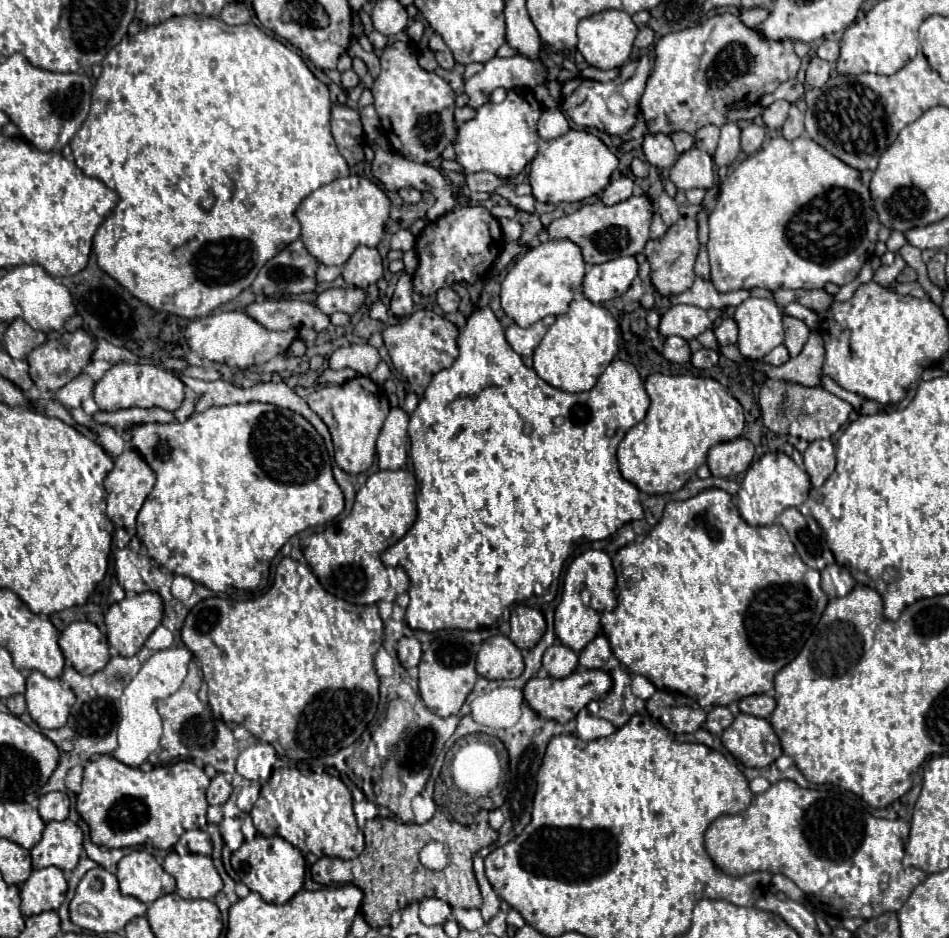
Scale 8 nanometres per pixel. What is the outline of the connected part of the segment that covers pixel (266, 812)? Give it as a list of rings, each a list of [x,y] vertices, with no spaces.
[[[280,768],[276,770],[268,784],[262,786],[260,798],[256,800],[252,812],[250,812],[254,826],[264,836],[280,836],[288,840],[292,846],[296,846],[303,855],[313,853],[318,858],[328,856],[330,858],[356,858],[365,848],[364,835],[356,826],[356,816],[352,810],[352,794],[346,788],[346,784],[330,774],[317,774],[311,770],[299,770],[299,768]]]

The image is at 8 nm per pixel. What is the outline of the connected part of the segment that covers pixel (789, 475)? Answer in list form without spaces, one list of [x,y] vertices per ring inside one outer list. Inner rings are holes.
[[[768,452],[760,460],[752,462],[738,490],[738,511],[750,526],[768,526],[790,506],[800,506],[810,492],[810,478],[806,470],[794,464],[784,452]]]

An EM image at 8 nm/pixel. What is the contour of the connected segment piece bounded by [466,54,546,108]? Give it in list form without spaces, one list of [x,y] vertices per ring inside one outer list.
[[[524,56],[512,58],[492,58],[484,64],[484,70],[466,80],[466,94],[470,96],[470,106],[480,108],[490,100],[490,94],[496,88],[516,88],[528,86],[534,88],[544,84],[546,70],[540,60],[528,60]]]

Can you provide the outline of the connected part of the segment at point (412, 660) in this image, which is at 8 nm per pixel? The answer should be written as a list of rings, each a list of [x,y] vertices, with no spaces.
[[[400,638],[398,640],[398,660],[404,668],[418,666],[420,656],[422,656],[422,648],[416,638]]]

